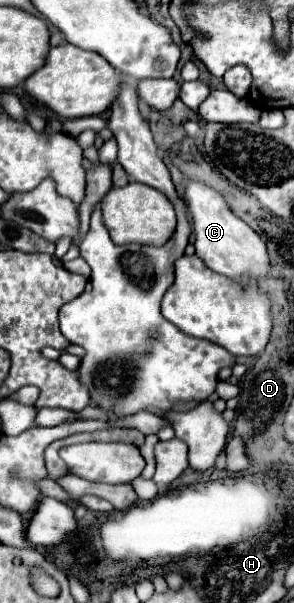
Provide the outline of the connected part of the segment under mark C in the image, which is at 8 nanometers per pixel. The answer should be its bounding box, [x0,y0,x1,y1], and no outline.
[184,180,270,280]

